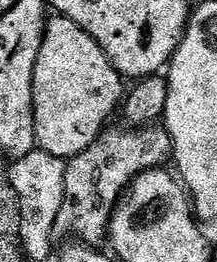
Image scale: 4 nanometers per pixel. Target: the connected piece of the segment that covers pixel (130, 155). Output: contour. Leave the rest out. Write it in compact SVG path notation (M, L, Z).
M153 125L139 129L110 127L82 153L67 162L65 173L65 197L53 225L57 238L66 235L89 246L97 246L107 238L113 209L127 189L143 171L155 171L172 159L172 138L163 126Z

